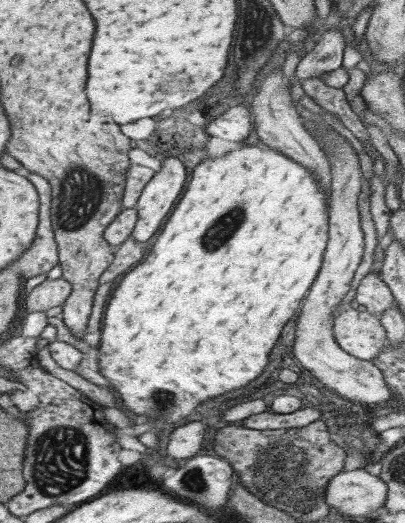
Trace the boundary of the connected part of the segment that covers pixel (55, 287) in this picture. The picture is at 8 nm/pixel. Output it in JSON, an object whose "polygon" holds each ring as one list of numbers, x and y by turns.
{"polygon":[[64,278,46,279,34,287,23,300,22,316,36,311,47,311,51,307,62,305,70,295,72,286]]}

